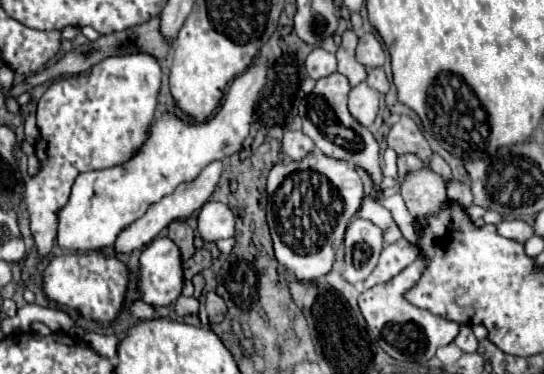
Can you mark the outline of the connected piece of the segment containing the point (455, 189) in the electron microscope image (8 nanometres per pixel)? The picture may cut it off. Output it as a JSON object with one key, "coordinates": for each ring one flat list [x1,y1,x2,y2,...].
{"coordinates":[[450,180,448,182,448,198,456,200,464,208,468,208,468,206,472,206,472,186,466,184,466,182]]}

